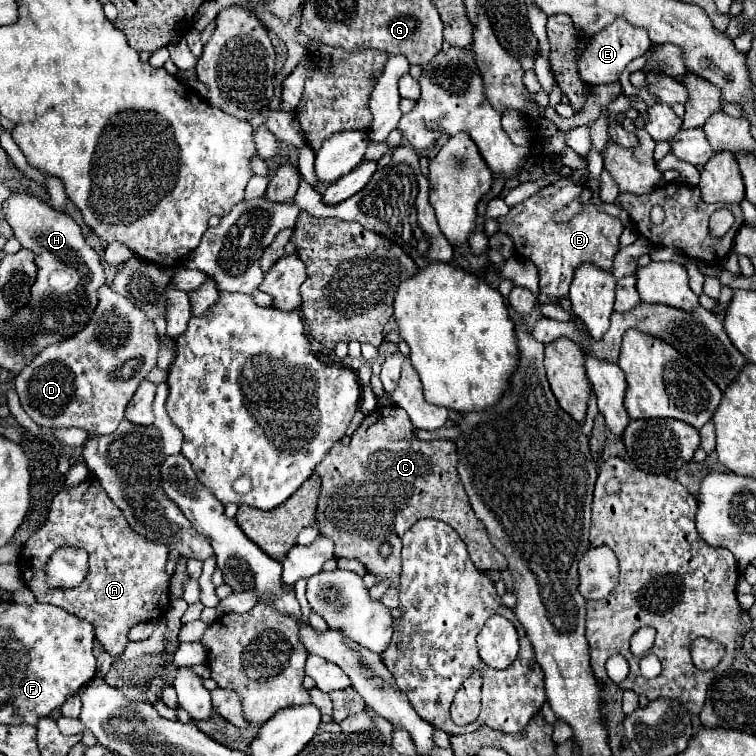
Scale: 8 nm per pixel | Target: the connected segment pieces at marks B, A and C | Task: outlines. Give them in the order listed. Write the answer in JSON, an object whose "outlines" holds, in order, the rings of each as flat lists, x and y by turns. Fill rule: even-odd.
{"outlines":[[[560,178,558,182,544,186,522,204,510,208,508,216,500,218,498,222,500,230,510,234,514,240,516,252,538,268,540,292,548,298,568,296,574,270,580,264,594,264,604,272,612,272,612,260,620,250,620,234,624,230,622,222,616,216,602,212,592,202,592,194,586,186,576,186,568,178],[572,200,578,200,584,210,566,222,556,222,554,214,566,208]],[[88,478,80,486,60,490,54,496,46,524,30,534,22,548,18,566,22,580,34,592,36,602,60,606,90,622,96,628,96,638,102,642,104,650,112,658,118,658,128,644,130,628,140,622,160,618,170,602,170,576,164,570,166,560,168,548,138,536,126,522,122,510,112,504,98,480],[60,546,78,546,90,556,86,580,72,590,52,590,44,582,44,566,50,554]],[[378,406,362,420,348,446,338,442,316,466,316,474,322,478,316,508,320,534,334,542,336,558,360,560,376,576,376,582,390,582,380,598,386,608,398,606,400,540,420,518,442,520,456,528,478,570,506,568,506,558,490,544,482,522,476,520,470,508,456,464,458,456,452,440,422,442,414,436,410,418,402,408],[382,542,392,544,390,558,378,554]]]}

